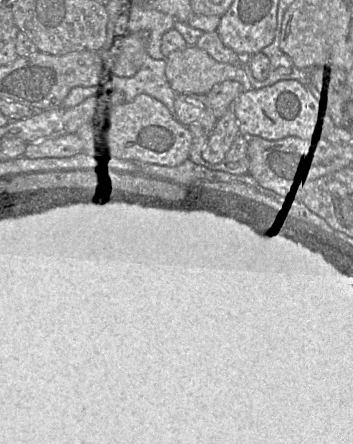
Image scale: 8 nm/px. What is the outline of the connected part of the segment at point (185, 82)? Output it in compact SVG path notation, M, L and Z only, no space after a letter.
M195 45L166 57L166 76L176 94L204 94L226 80L240 80L242 65L216 61Z

